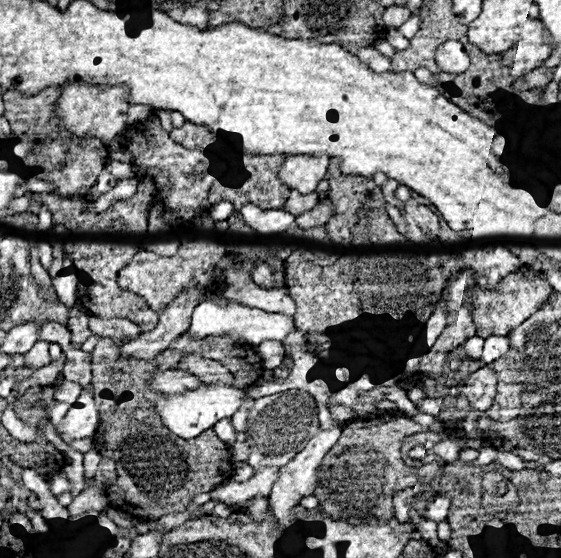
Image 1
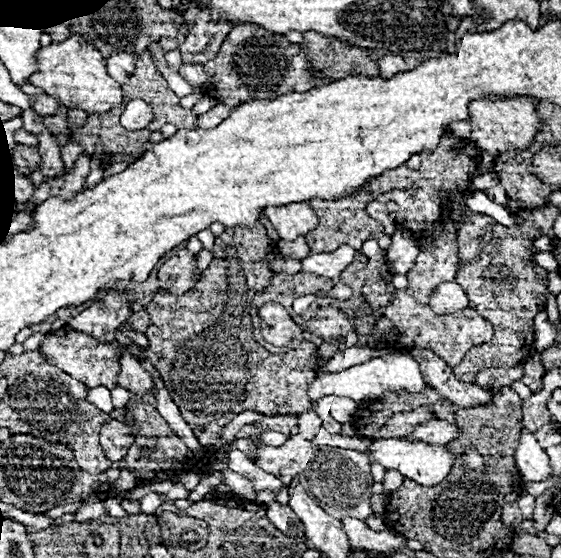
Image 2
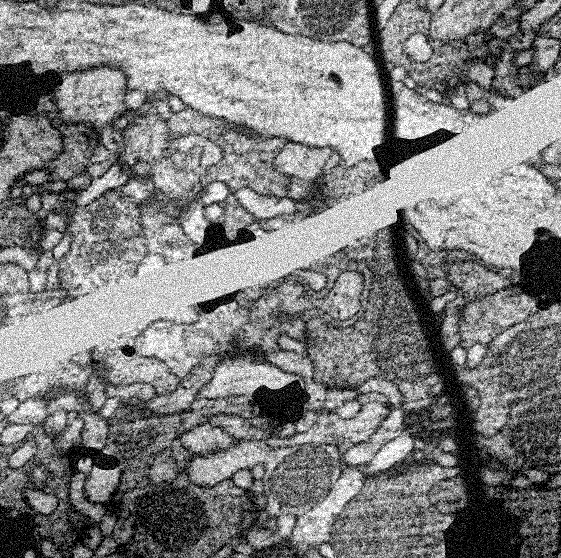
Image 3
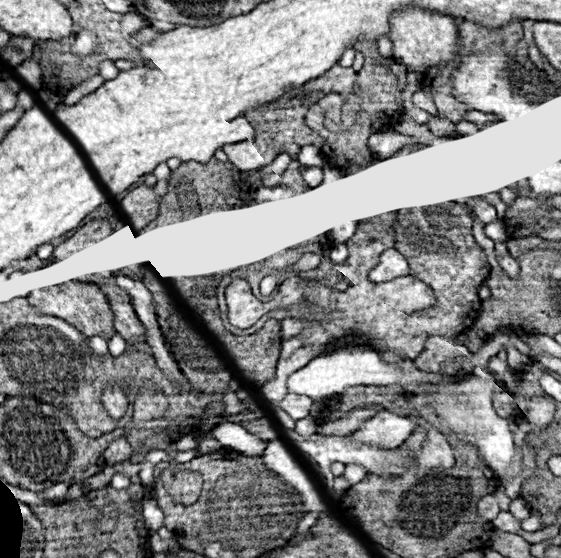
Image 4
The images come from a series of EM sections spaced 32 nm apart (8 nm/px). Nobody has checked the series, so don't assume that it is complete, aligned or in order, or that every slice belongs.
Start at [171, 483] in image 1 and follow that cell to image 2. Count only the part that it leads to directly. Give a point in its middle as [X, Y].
[459, 520]

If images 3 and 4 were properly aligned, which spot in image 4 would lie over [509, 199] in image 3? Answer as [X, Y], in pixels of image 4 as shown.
[50, 152]

